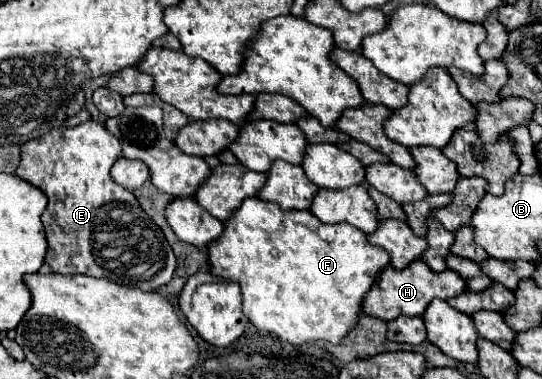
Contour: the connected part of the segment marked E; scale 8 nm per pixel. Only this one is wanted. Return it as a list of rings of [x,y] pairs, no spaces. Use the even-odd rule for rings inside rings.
[[[87,120],[73,128],[63,126],[25,142],[21,146],[17,174],[43,190],[49,198],[41,222],[49,242],[45,262],[53,272],[89,274],[151,292],[171,280],[175,256],[161,228],[143,212],[137,196],[111,178],[109,170],[121,156],[119,138],[113,136],[105,124]],[[125,252],[139,256],[139,260],[135,260],[135,266],[139,266],[137,276],[125,276],[127,268],[121,260]]]

